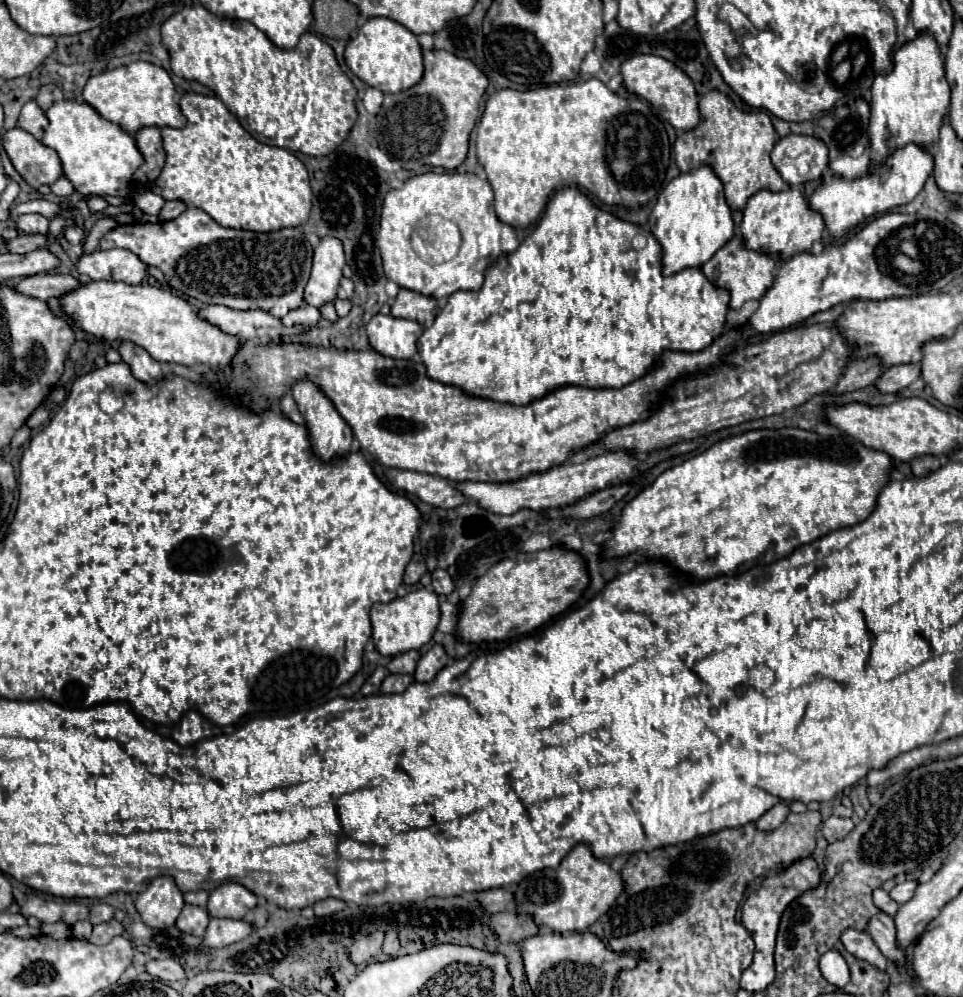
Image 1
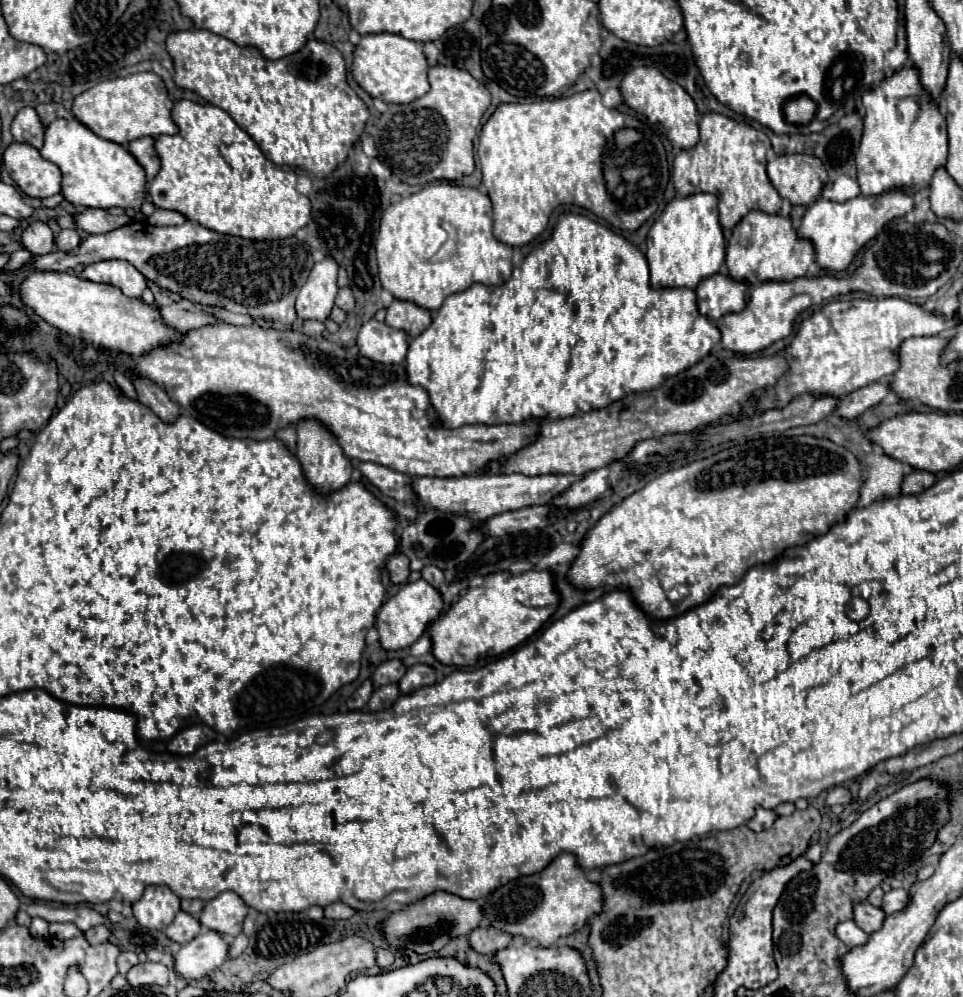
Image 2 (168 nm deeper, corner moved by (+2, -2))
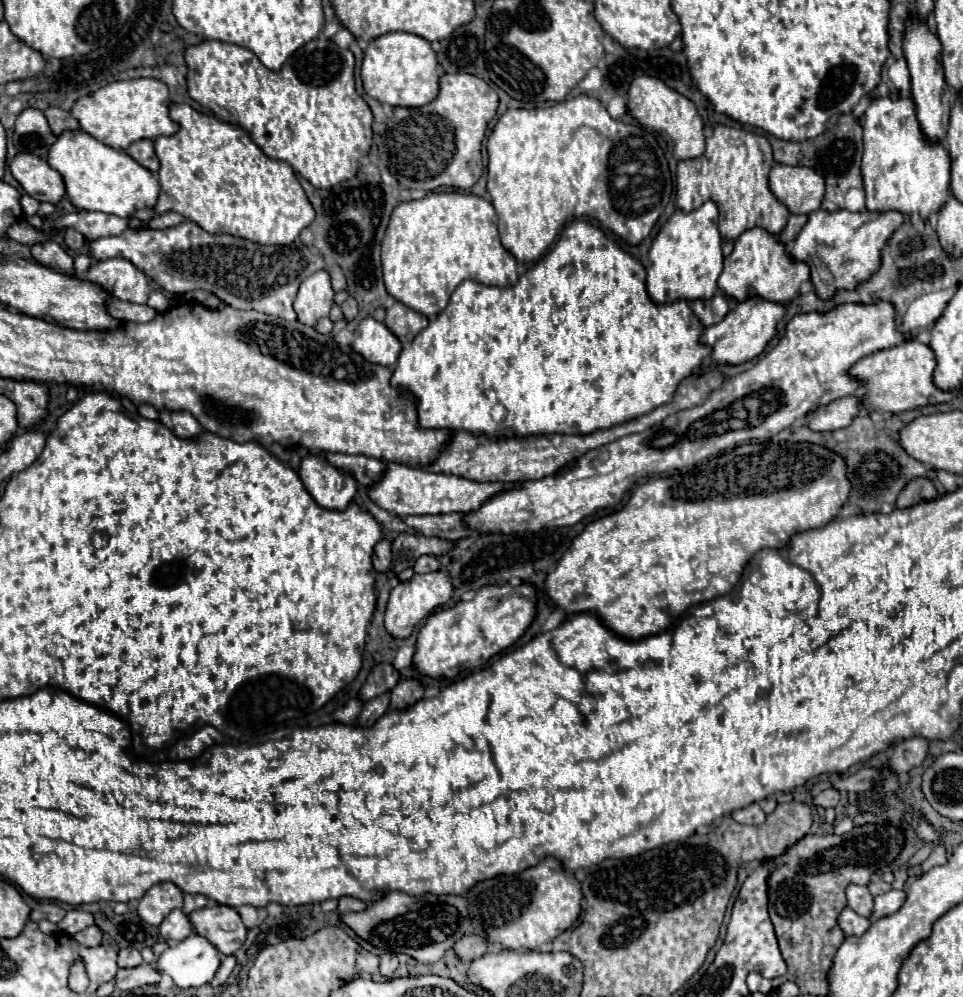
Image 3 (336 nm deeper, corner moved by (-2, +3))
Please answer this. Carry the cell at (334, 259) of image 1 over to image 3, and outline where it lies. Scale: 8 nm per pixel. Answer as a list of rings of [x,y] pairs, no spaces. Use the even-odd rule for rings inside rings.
[[[316,272],[300,284],[298,296],[294,300],[294,310],[298,322],[306,326],[316,326],[320,318],[326,318],[334,306],[334,290],[328,272]]]

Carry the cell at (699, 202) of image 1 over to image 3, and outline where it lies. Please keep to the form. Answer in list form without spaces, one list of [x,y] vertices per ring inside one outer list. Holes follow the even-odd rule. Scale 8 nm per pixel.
[[[708,200],[690,214],[676,210],[650,246],[646,264],[648,294],[656,304],[672,304],[676,300],[710,300],[716,294],[716,280],[722,272],[722,260],[716,204]]]

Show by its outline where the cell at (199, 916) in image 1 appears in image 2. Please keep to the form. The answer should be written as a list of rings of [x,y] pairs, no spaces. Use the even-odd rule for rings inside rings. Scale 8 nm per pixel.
[[[180,911],[174,921],[168,925],[168,929],[164,931],[172,941],[186,945],[188,941],[192,941],[198,933],[200,933],[200,921],[196,917],[192,917],[186,911]]]

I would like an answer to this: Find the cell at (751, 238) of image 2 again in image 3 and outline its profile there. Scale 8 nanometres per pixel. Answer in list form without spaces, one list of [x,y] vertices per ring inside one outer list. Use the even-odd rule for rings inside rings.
[[[752,228],[734,242],[734,252],[724,260],[724,270],[718,278],[718,290],[734,302],[744,302],[748,298],[760,296],[774,304],[786,304],[798,296],[800,286],[808,278],[808,264],[794,262],[778,238],[770,236],[764,228]]]

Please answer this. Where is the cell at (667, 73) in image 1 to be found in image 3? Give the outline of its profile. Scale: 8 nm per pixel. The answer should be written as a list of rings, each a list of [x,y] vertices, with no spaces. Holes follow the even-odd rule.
[[[640,76],[632,82],[628,90],[628,112],[646,128],[666,134],[674,142],[674,158],[678,160],[692,160],[702,156],[704,152],[704,134],[702,134],[702,120],[698,116],[696,106],[678,94],[676,90],[668,88],[662,80],[650,78],[650,76]]]

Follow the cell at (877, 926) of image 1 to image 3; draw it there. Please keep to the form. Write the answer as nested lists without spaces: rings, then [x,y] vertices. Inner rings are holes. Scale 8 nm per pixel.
[[[850,884],[846,888],[846,898],[848,898],[848,906],[864,916],[864,918],[870,918],[872,916],[872,906],[874,906],[874,898],[870,896],[870,890],[868,886],[856,886],[856,884]]]

